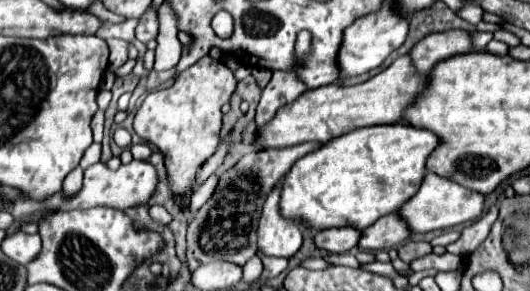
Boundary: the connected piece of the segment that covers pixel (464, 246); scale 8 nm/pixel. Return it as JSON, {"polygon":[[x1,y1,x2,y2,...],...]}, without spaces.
{"polygon":[[493,205,483,217,479,217,473,225,469,225,469,227,463,229,459,241,447,245,445,249,449,253,453,253,453,255,459,255,459,257,471,255,483,243,483,239,489,235,489,229,491,229,491,225,493,225,495,219,497,219,497,207]]}

